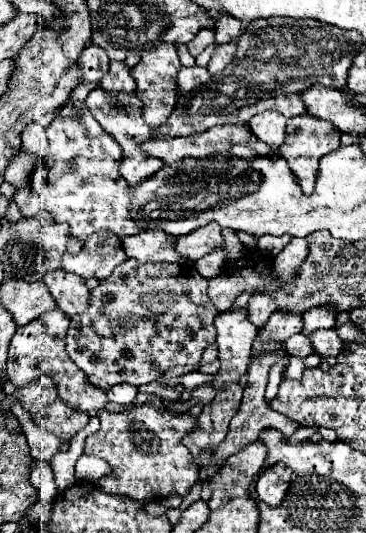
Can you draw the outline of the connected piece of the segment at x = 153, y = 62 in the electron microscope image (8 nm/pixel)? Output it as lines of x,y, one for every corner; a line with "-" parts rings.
158,45
152,51
142,55
142,61
132,67
132,77
136,79
136,95
144,101
144,121
150,127
160,127
170,117
176,103
176,73
180,69
180,61
174,45

